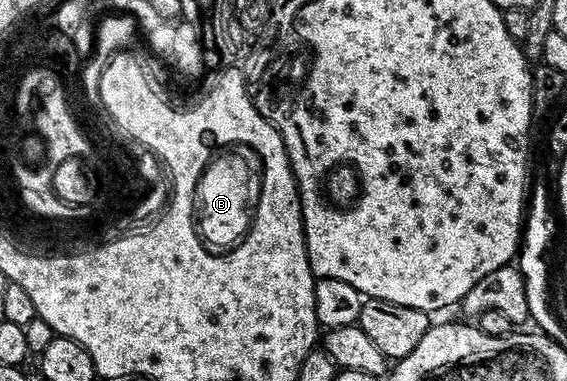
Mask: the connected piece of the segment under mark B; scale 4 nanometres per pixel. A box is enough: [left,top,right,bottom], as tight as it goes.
[190,140,266,260]

